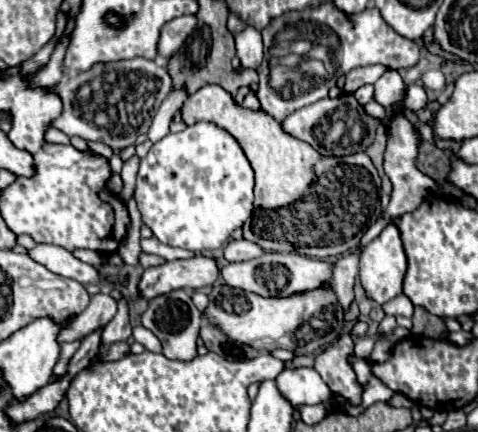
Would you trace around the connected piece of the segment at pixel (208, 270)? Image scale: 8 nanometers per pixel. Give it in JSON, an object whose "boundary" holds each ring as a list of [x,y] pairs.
{"boundary":[[[198,255],[192,259],[170,261],[160,267],[150,267],[144,271],[138,283],[138,295],[150,301],[174,289],[200,289],[204,285],[212,285],[216,277],[218,267],[210,257]]]}

